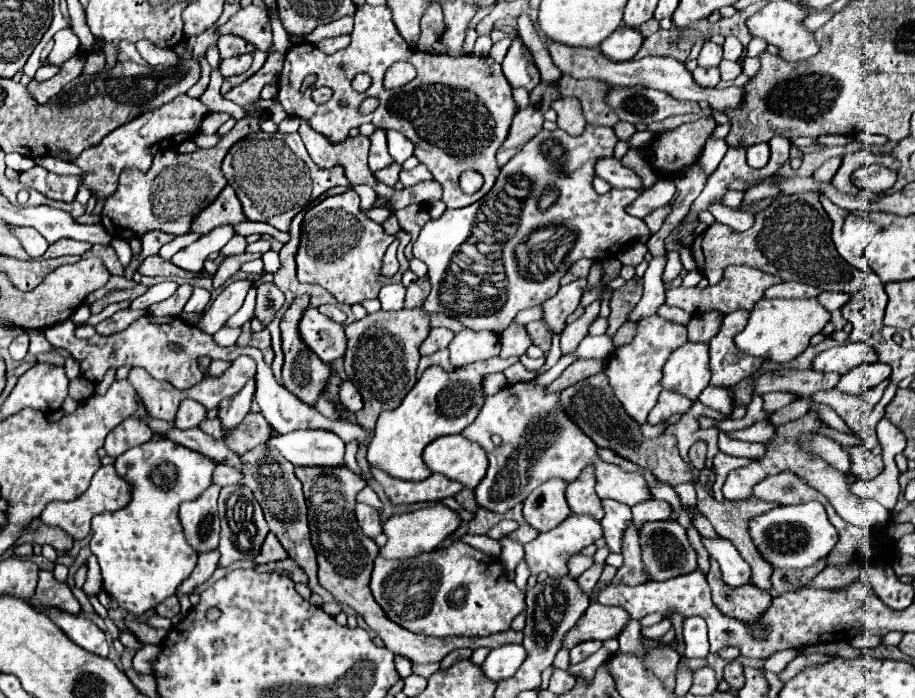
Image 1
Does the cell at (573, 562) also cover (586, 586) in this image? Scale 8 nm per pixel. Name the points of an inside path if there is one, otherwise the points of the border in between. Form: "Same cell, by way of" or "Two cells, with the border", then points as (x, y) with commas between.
Two cells, with the border (577, 579), (578, 577), (580, 577), (580, 575), (582, 575), (584, 571), (586, 571), (586, 569), (590, 568), (594, 563)

